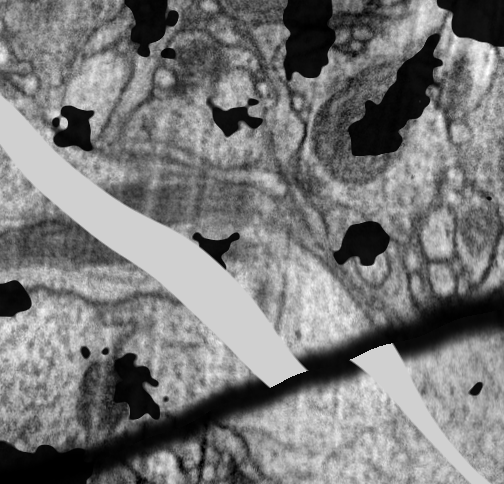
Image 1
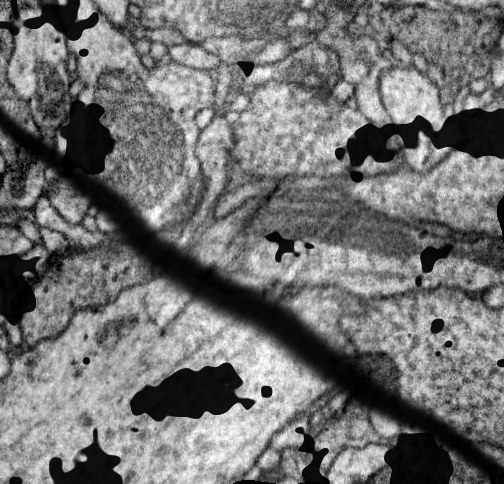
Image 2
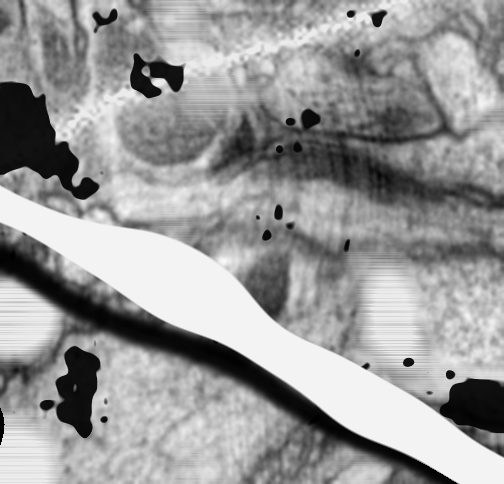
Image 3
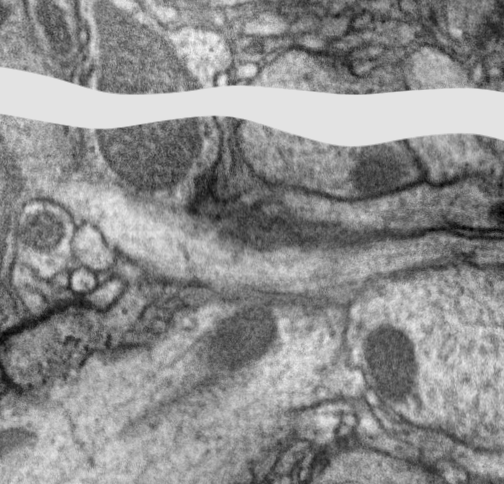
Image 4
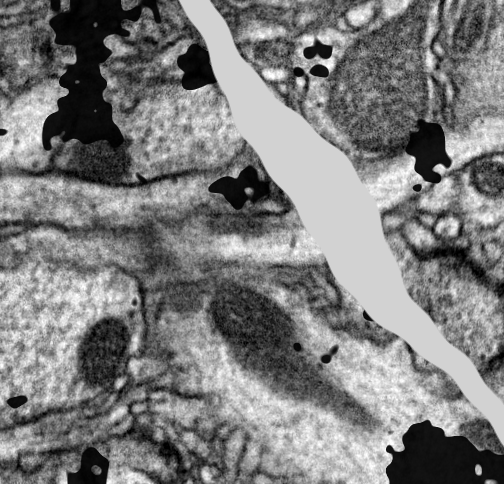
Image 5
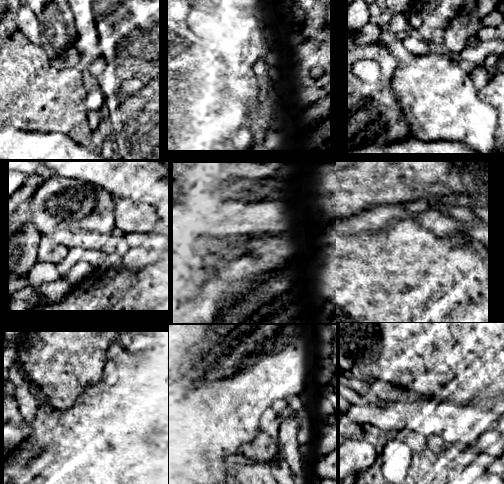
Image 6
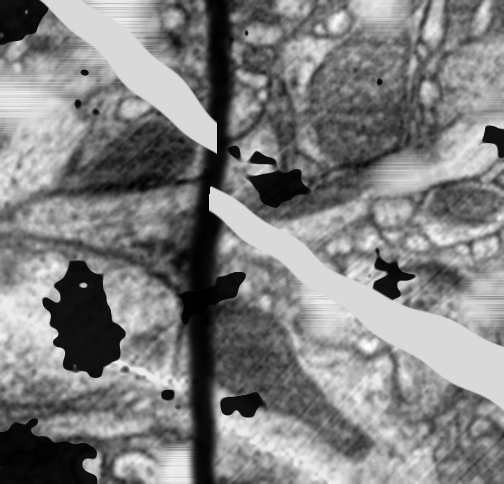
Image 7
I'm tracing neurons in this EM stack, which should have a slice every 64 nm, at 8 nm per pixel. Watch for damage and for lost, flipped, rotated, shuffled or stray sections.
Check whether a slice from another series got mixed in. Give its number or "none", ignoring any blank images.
none

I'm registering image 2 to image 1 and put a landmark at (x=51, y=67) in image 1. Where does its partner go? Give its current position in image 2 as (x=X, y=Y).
(x=451, y=84)

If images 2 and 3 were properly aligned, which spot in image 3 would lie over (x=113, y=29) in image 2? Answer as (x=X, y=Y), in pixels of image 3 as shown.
(x=125, y=0)

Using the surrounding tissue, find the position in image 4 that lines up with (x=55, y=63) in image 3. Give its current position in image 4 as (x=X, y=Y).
(x=59, y=49)

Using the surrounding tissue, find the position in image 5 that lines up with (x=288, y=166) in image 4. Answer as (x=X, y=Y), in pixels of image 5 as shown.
(x=193, y=158)

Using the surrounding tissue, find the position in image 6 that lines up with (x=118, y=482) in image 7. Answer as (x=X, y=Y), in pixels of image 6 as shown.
(x=370, y=470)

